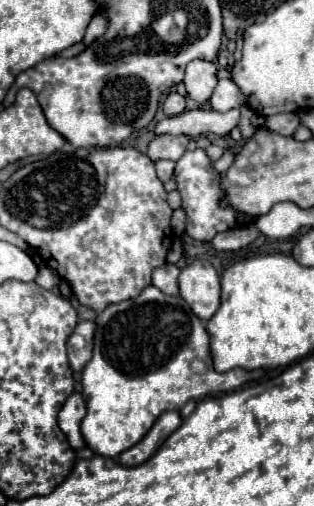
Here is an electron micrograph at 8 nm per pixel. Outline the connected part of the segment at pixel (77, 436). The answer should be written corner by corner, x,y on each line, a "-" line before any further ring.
73,393
65,405
61,407
59,411
59,417
57,417
57,423
59,423
59,429
65,433
69,445
73,449
81,449
85,447
83,443
83,437
81,437
81,431
79,431
79,423
85,415
85,401
79,393

